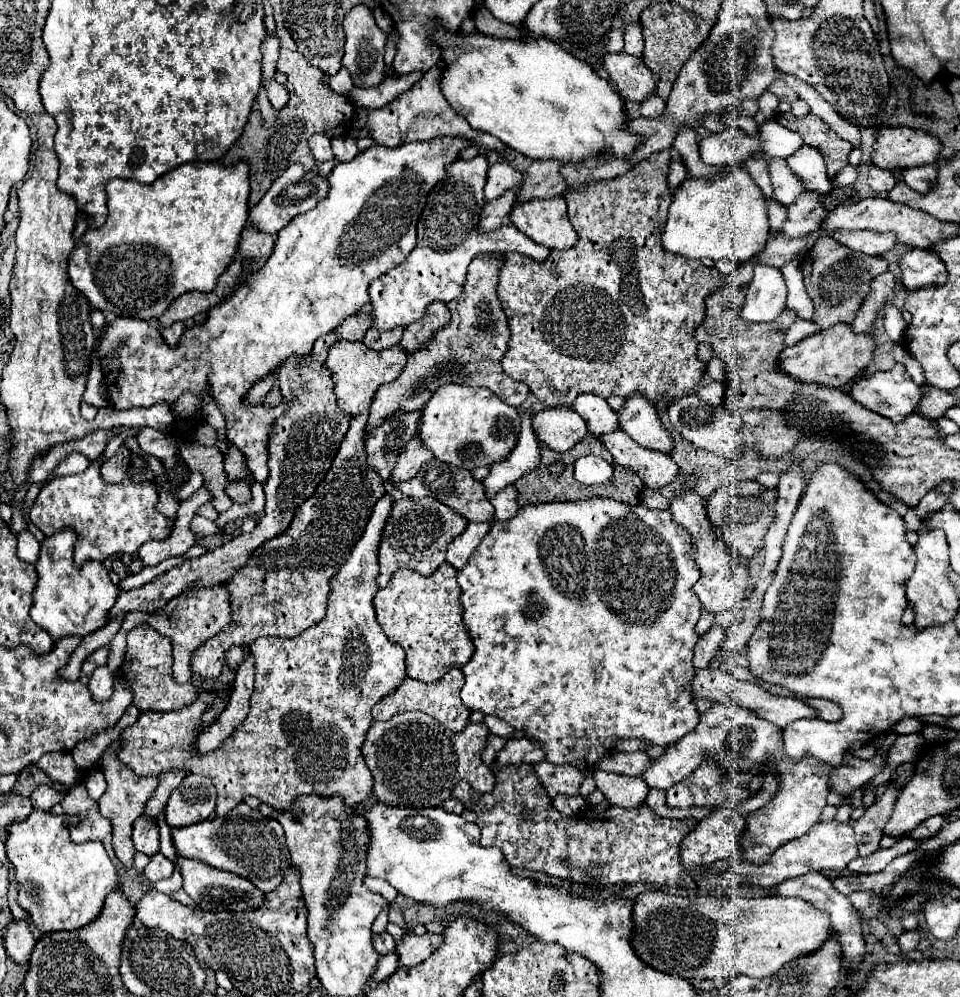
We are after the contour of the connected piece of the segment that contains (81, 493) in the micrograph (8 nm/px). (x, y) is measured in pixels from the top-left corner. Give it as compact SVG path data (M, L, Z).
M89 432L85 438L77 440L77 444L89 444L85 448L91 448L91 450L85 450L89 452L89 458L91 458L91 466L83 472L83 474L75 474L75 476L65 476L65 478L53 478L51 482L47 482L39 496L35 498L35 504L29 512L29 518L31 522L43 532L43 534L53 534L57 530L61 530L63 526L71 526L77 534L79 534L79 540L75 544L75 564L81 566L85 560L99 560L103 562L105 558L111 558L115 554L133 554L139 550L139 546L147 540L163 540L169 536L171 528L173 528L173 522L169 522L163 514L159 514L155 510L155 504L157 504L157 490L153 484L141 480L141 474L133 472L127 480L123 480L121 484L107 484L101 480L101 474L99 474L99 464L97 464L97 458L103 454L107 442L113 438L111 432Z

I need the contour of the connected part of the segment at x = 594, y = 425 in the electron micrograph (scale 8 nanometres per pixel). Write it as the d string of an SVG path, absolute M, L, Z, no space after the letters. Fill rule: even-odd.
M579 394L577 402L573 402L573 410L587 422L589 430L597 436L609 434L619 428L617 412L607 406L603 398L597 398L595 394Z

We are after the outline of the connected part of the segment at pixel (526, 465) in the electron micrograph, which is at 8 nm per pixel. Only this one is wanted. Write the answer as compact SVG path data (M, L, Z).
M523 410L519 412L519 416L521 416L521 434L519 434L517 446L513 448L513 452L509 454L505 462L493 464L489 476L483 480L487 500L540 464L539 444L533 432L533 422L531 422L533 416Z

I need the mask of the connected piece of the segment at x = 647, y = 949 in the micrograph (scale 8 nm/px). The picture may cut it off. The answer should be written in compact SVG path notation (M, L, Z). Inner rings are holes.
M647 890L635 898L633 906L633 948L637 956L665 974L677 974L681 978L709 978L709 980L729 980L737 974L751 978L775 976L785 964L813 954L823 942L833 934L829 916L811 902L801 898L781 898L781 896L761 896L761 898L741 898L741 896L673 896L663 890Z

